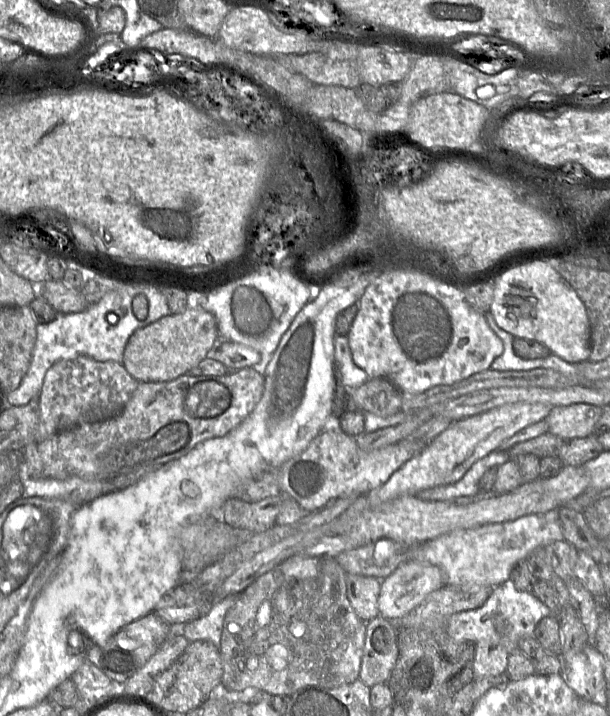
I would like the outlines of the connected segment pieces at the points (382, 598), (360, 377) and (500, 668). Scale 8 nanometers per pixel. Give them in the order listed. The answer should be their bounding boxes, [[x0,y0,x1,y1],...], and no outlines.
[[378,562,443,620],[335,335,370,388],[473,642,508,678]]

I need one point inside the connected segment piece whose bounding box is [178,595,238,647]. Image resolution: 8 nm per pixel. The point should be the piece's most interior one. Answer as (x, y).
(209, 627)

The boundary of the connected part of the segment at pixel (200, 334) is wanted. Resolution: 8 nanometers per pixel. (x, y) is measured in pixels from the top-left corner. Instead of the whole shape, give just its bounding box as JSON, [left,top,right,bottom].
[122,308,218,382]

